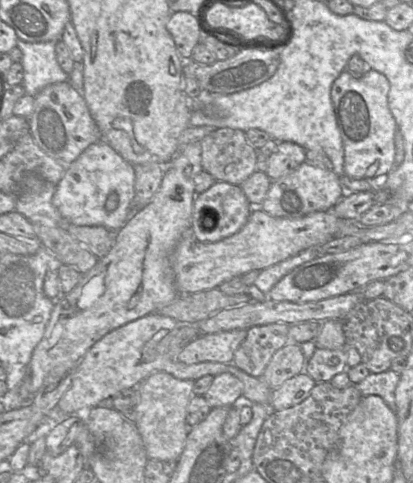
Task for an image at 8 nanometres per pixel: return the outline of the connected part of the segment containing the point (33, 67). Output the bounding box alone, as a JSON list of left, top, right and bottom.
[17,39,69,97]

